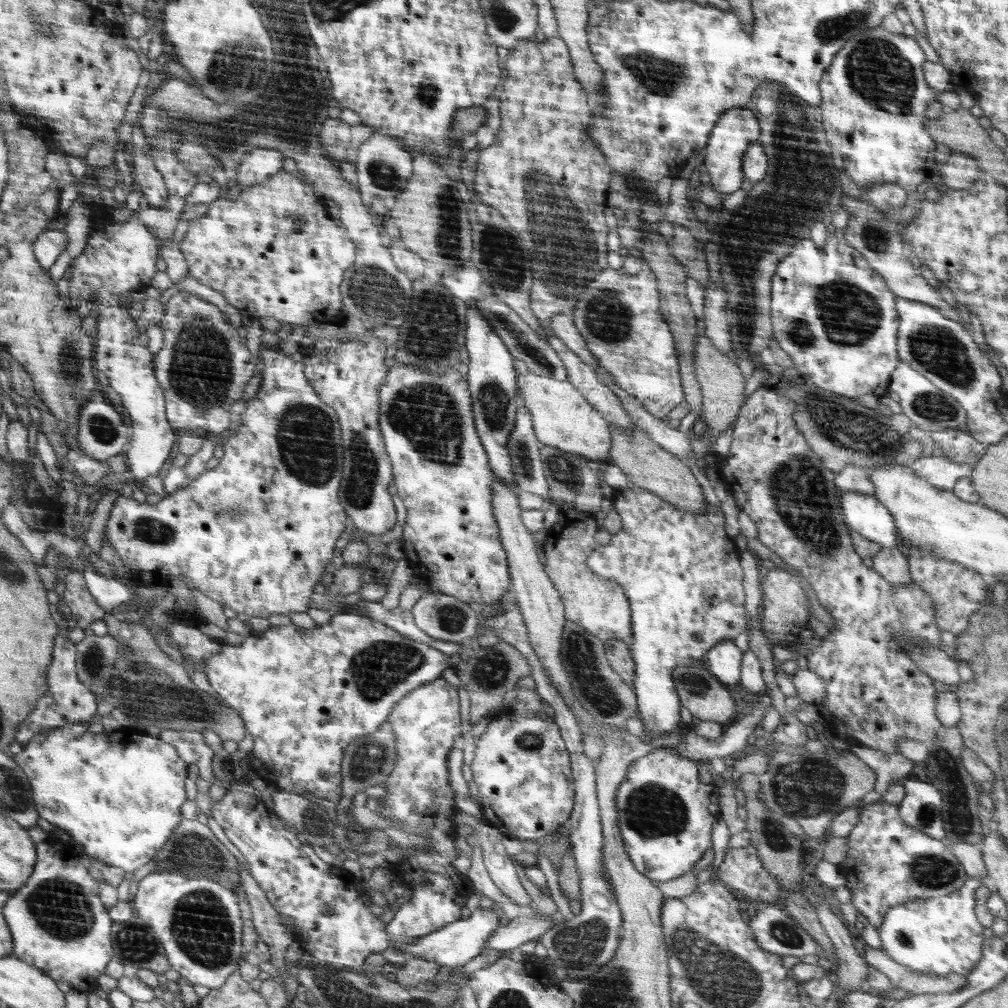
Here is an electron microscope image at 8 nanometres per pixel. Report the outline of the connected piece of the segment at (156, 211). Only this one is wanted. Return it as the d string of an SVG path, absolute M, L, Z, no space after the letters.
M170 196L168 202L169 204L165 207L149 207L144 211L139 210L136 215L143 224L150 224L150 228L154 228L158 236L162 236L163 243L174 238L175 229L185 207L184 198L178 196Z

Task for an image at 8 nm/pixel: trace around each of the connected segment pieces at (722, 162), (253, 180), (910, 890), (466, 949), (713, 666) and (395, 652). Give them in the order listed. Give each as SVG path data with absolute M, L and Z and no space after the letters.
M750 107L726 111L720 116L718 123L711 131L709 142L705 148L706 155L703 168L707 170L711 178L711 185L720 192L723 202L728 194L736 192L740 188L740 184L744 182L742 156L746 155L747 148L751 144L759 142L759 136L761 136L759 120Z
M258 148L242 160L238 166L238 184L242 188L248 188L252 184L263 183L269 176L282 170L282 160L284 156L276 150L264 150Z
M883 798L860 810L858 824L850 831L846 858L838 865L839 872L846 878L845 886L852 894L852 906L866 917L874 928L885 920L890 908L918 898L938 898L956 892L969 877L958 859L943 841L932 838L910 826L906 826L898 814L896 805L888 804Z
M480 907L467 919L457 920L456 923L450 923L448 926L420 939L411 940L402 946L401 951L407 956L420 957L440 966L452 967L452 969L458 966L462 967L482 952L489 936L504 922L500 912L492 911L491 908L482 909Z
M723 640L708 652L708 668L722 681L722 684L731 687L739 686L741 674L742 651L736 646L734 640Z
M332 610L332 620L328 625L316 625L314 628L306 629L296 626L294 623L282 626L271 625L262 634L251 634L246 637L238 647L226 644L224 648L221 648L217 654L213 654L211 658L207 658L207 662L205 662L205 674L210 686L214 692L225 700L225 704L230 709L240 714L240 719L244 721L245 728L254 737L254 747L247 757L247 767L270 786L279 786L280 790L284 789L302 796L304 796L304 792L311 792L315 796L312 800L327 798L335 804L338 803L342 794L341 762L344 756L344 748L352 740L376 732L382 724L388 722L390 714L397 707L397 704L401 702L402 698L408 696L418 686L426 684L426 680L440 679L440 674L446 668L448 668L446 654L442 654L436 648L429 647L422 642L413 641L408 636L398 633L371 617L357 612L340 613L335 610Z

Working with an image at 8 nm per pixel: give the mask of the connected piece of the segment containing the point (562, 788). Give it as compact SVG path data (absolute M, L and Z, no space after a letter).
M501 711L496 719L489 722L477 742L470 768L478 794L482 798L482 820L488 826L496 828L508 837L534 840L556 832L570 819L573 807L577 804L577 784L573 779L572 758L566 749L560 726L555 724L554 719L516 716L508 711Z

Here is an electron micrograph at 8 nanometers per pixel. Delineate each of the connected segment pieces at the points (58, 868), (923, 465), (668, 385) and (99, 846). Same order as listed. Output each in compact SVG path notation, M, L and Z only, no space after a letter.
M50 838L38 843L38 860L34 868L34 876L30 876L30 884L21 888L22 892L16 891L10 895L2 907L9 927L13 932L14 956L26 964L41 969L42 972L53 977L54 980L67 982L72 989L82 993L90 993L98 989L98 976L104 974L104 968L114 958L113 942L111 939L112 917L109 909L98 898L98 884L92 880L86 868L74 866L70 858L66 860L68 844L58 838Z
M946 456L920 457L916 459L911 469L918 479L924 479L934 488L952 491L958 480L972 475L974 465L958 464Z
M628 254L623 263L620 270L608 268L587 285L572 312L573 321L588 351L611 374L613 381L637 398L652 416L662 419L684 400L677 348L669 323L660 312L660 284L656 274L642 258Z
M70 724L70 726L54 728L50 731L44 731L42 734L36 735L35 737L36 738L30 740L28 744L23 746L23 750L20 754L16 754L16 756L10 754L10 756L12 756L12 761L16 762L20 770L26 774L30 781L38 817L47 820L56 828L59 827L66 831L75 842L80 844L82 848L80 852L83 853L89 861L98 858L105 865L111 864L112 866L117 866L125 873L134 872L142 868L146 862L153 860L153 858L163 850L165 843L171 838L174 828L179 826L178 822L182 820L180 806L182 806L184 800L186 800L186 794L184 794L186 762L176 754L176 750L174 750L175 747L172 746L172 744L164 743L159 738L156 738L156 736L149 735L147 732L134 730L93 733L85 724Z

